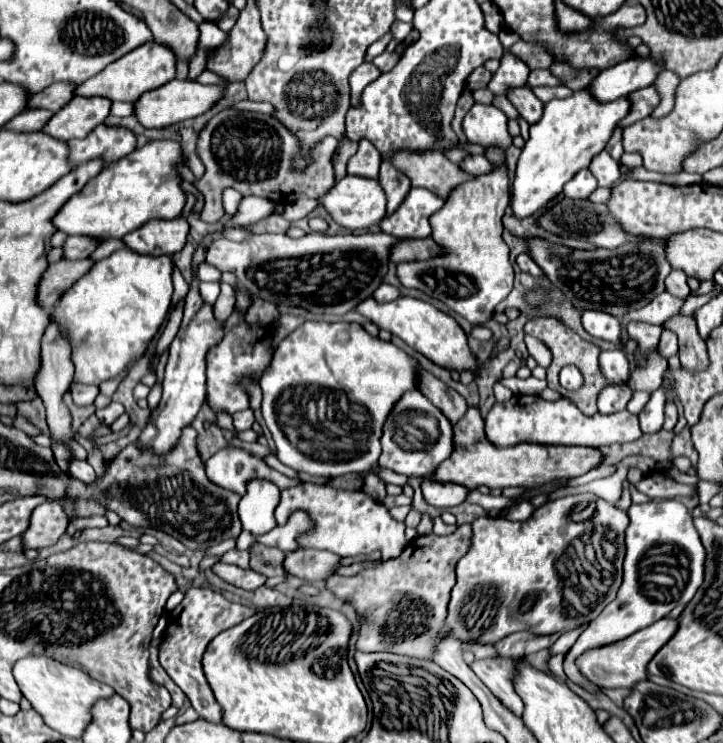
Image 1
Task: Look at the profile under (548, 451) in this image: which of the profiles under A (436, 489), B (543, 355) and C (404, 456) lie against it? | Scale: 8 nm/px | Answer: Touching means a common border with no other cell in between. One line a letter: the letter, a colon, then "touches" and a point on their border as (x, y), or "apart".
A: touches (450, 482)
B: apart
C: touches (452, 451)

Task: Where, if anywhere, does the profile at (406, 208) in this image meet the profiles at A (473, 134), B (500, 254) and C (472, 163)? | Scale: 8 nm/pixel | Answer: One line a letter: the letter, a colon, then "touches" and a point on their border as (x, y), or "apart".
A: apart
B: touches (432, 215)
C: apart

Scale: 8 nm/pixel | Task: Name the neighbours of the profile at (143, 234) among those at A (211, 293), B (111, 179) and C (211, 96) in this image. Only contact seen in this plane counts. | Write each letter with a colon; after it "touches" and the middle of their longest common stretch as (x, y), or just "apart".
A: apart
B: touches (147, 222)
C: apart

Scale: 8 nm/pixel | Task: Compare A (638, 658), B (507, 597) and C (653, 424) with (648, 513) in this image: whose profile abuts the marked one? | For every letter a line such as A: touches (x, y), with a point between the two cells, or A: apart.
A: touches (609, 644)
B: touches (618, 587)
C: apart

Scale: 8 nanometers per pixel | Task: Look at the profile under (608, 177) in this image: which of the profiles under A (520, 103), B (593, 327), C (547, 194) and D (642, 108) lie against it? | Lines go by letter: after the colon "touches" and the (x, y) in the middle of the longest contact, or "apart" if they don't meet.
A: apart
B: apart
C: touches (595, 157)
D: apart

